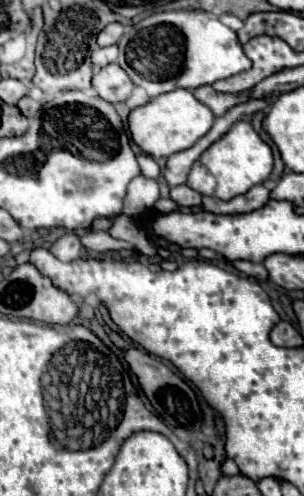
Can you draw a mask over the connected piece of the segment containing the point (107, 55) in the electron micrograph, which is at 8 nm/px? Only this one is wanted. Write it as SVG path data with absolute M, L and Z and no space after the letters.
M108 46L108 48L98 48L94 54L92 54L92 64L94 68L104 68L112 62L116 62L118 58L118 46Z

